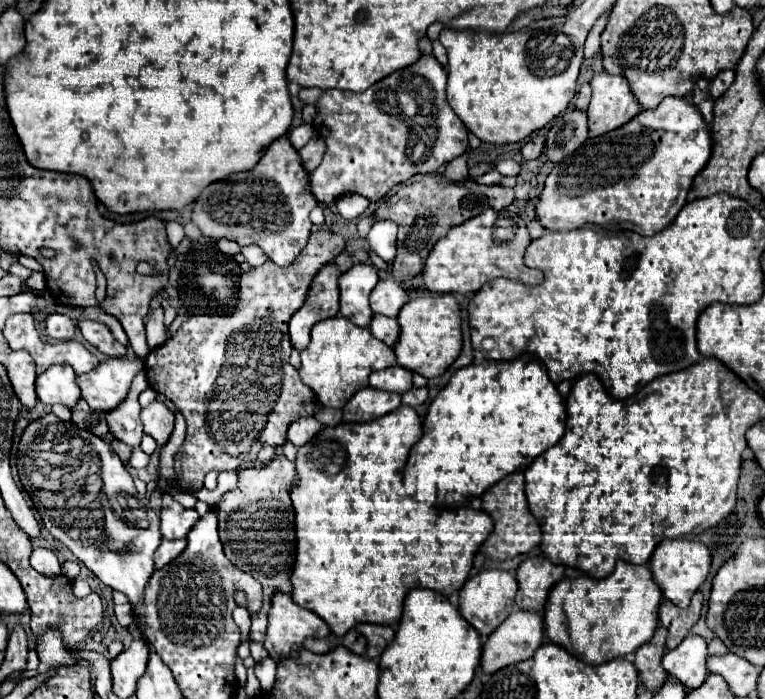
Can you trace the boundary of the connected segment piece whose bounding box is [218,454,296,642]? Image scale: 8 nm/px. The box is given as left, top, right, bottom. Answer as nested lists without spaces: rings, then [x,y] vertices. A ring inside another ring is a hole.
[[[276,456],[268,464],[256,468],[244,468],[236,472],[238,486],[226,492],[218,506],[218,530],[228,560],[242,572],[254,576],[264,588],[264,604],[260,612],[252,614],[250,640],[264,642],[266,618],[270,610],[270,598],[276,592],[290,594],[290,572],[296,560],[296,534],[294,534],[294,510],[290,504],[290,486],[296,478],[294,464],[286,456]]]

